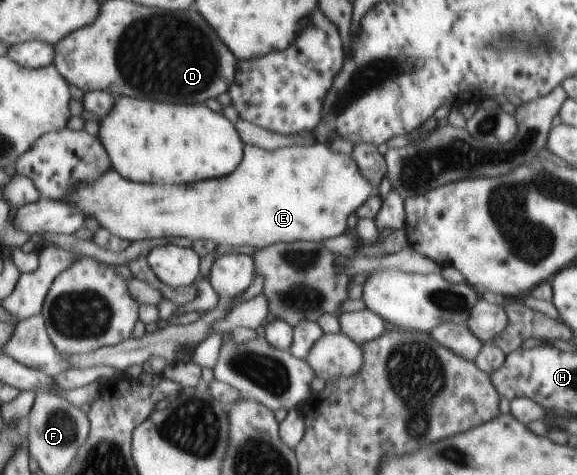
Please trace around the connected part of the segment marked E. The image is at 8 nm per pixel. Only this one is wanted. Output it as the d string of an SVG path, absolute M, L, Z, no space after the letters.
M317 143L311 147L285 147L277 151L263 151L249 145L249 149L245 149L244 153L245 157L241 157L239 169L235 168L237 173L213 181L199 181L197 185L163 187L163 185L133 183L123 179L113 169L101 175L93 183L87 183L80 175L76 191L60 201L76 205L77 209L85 213L87 219L94 218L96 222L101 223L101 228L107 227L112 234L123 237L125 241L181 237L192 242L205 240L214 242L215 245L227 247L252 245L255 249L259 249L276 244L275 241L321 243L325 239L337 237L345 231L347 215L351 215L357 207L364 205L368 197L379 195L378 185L365 181L351 154L335 153L329 149L328 143Z

